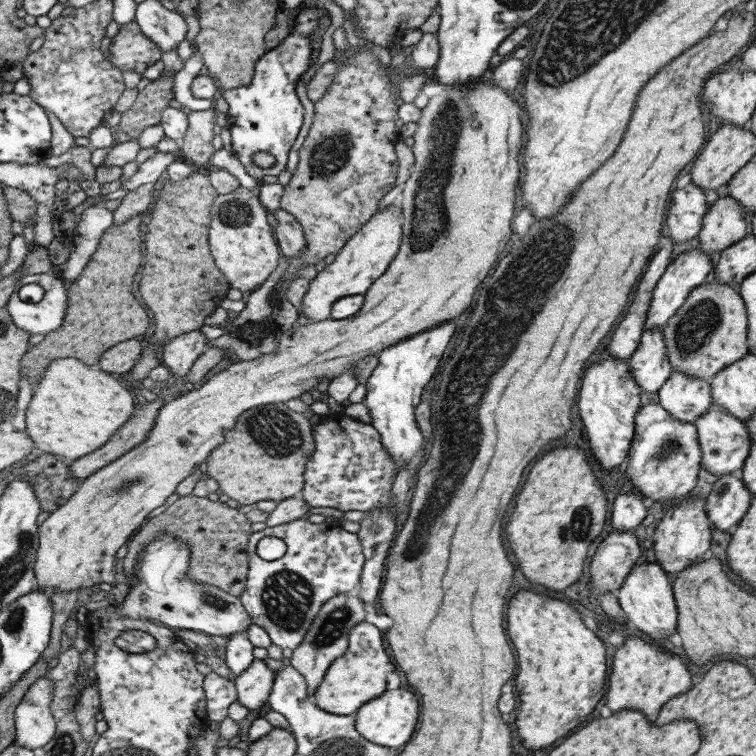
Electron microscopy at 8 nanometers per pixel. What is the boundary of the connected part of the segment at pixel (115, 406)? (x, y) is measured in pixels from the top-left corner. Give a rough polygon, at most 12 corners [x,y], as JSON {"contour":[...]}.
{"contour":[[73,357],[33,383],[24,431],[67,462],[134,410],[118,376]]}

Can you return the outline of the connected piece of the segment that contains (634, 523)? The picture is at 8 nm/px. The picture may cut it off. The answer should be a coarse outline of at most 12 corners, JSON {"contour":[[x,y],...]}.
{"contour":[[637,492],[617,495],[613,531],[633,531],[647,516]]}

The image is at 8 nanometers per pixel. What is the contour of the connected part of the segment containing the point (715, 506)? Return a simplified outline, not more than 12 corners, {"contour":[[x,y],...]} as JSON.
{"contour":[[739,473],[712,484],[704,504],[710,526],[732,530],[753,494]]}

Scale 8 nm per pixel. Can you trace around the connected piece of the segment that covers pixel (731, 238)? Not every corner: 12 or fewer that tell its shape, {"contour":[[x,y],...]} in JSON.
{"contour":[[718,197],[703,215],[699,249],[721,252],[743,239],[744,213]]}

